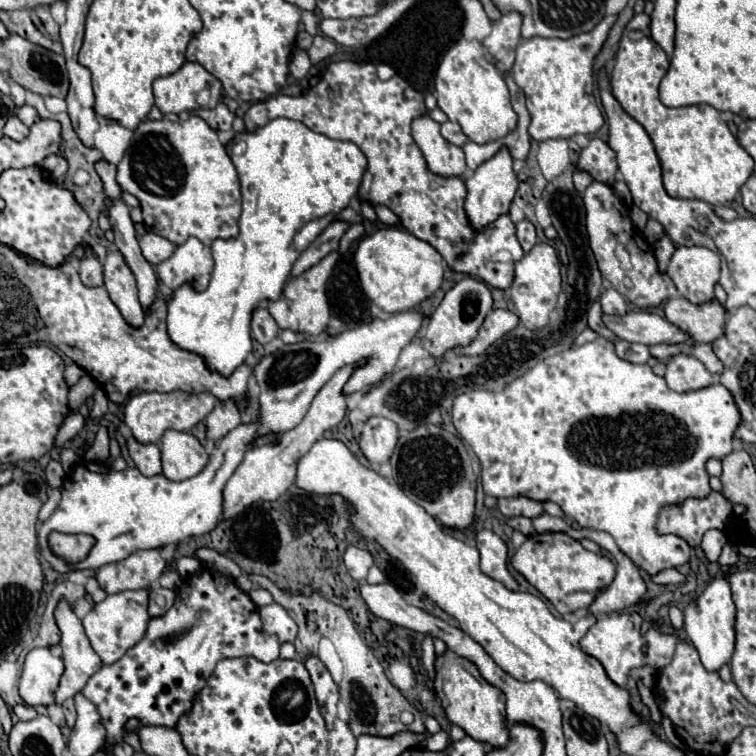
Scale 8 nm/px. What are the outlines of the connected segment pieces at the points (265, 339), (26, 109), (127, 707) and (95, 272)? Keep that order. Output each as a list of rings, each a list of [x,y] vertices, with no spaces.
[[[258,307],[254,311],[254,315],[252,315],[252,337],[258,343],[266,345],[266,343],[270,343],[278,335],[278,331],[280,329],[278,329],[276,321],[272,319],[272,315],[264,307]]]
[[[22,105],[22,107],[18,109],[18,117],[20,117],[20,121],[22,121],[24,125],[32,125],[32,123],[38,119],[38,113],[36,113],[34,107]]]
[[[204,567],[200,573],[192,575],[176,589],[176,603],[166,615],[150,619],[148,631],[142,637],[142,641],[134,645],[132,649],[128,649],[126,655],[118,659],[116,663],[104,665],[96,675],[92,675],[92,679],[88,679],[82,691],[98,707],[102,715],[102,723],[106,727],[106,747],[114,747],[116,743],[126,741],[134,751],[140,753],[142,747],[140,747],[136,731],[128,733],[124,729],[124,723],[130,717],[140,719],[140,725],[174,727],[178,719],[192,709],[194,697],[212,675],[216,663],[220,659],[246,657],[246,655],[252,655],[264,663],[270,663],[280,655],[280,643],[276,637],[266,635],[262,631],[258,607],[252,603],[252,599],[244,591],[236,587],[234,579],[210,567]]]
[[[86,257],[80,261],[80,279],[86,287],[100,287],[102,285],[102,265],[96,257]]]

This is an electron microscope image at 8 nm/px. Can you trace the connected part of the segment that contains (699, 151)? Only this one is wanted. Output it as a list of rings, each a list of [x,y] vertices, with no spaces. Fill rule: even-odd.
[[[646,13],[634,15],[624,27],[616,65],[610,75],[612,95],[622,109],[634,117],[650,135],[656,155],[662,165],[662,179],[670,197],[700,199],[710,205],[732,201],[740,187],[748,181],[754,169],[752,157],[736,143],[720,111],[710,105],[690,105],[670,109],[658,99],[658,85],[670,63],[662,47],[650,39],[650,17]]]

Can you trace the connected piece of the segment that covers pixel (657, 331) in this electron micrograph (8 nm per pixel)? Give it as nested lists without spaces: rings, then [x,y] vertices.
[[[632,311],[626,315],[602,315],[604,325],[620,339],[630,343],[684,343],[688,335],[668,323],[664,317],[650,311]]]

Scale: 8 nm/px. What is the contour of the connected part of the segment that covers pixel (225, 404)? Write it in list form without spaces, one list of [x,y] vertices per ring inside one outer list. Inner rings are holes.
[[[226,399],[226,401],[220,401],[214,411],[204,419],[208,431],[208,439],[212,441],[218,441],[222,439],[226,433],[230,433],[234,427],[238,427],[242,421],[240,421],[240,409],[238,405],[234,403],[234,399]]]

